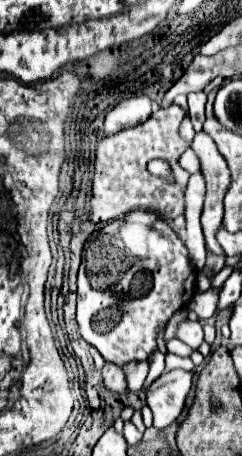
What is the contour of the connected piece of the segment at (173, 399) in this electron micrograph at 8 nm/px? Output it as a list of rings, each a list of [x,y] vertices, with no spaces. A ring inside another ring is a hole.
[[[171,370],[161,374],[147,388],[147,406],[153,412],[153,426],[165,428],[175,422],[185,408],[185,398],[191,390],[191,372]]]

